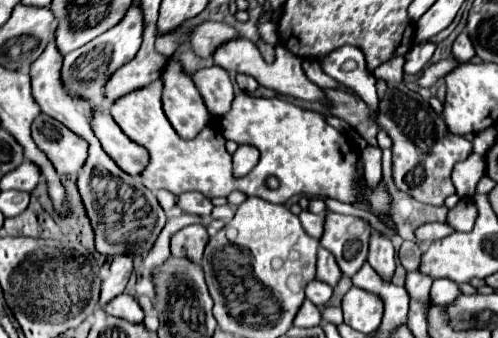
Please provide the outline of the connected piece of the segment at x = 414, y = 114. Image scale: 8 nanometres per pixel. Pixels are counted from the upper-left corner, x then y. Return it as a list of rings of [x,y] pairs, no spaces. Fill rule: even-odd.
[[[394,57],[386,65],[390,65],[388,93],[380,101],[380,113],[374,115],[374,121],[382,129],[386,129],[394,141],[394,181],[404,193],[412,195],[414,199],[426,205],[442,207],[444,199],[456,193],[450,179],[452,167],[472,153],[472,143],[462,135],[450,133],[444,119],[434,109],[430,111],[430,103],[406,87],[402,79],[404,57]]]

